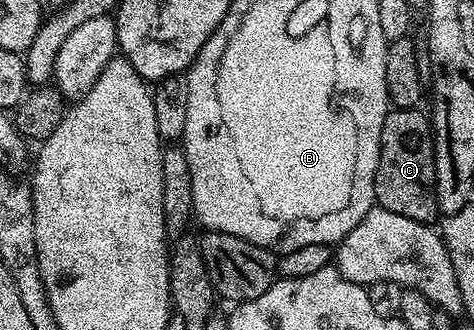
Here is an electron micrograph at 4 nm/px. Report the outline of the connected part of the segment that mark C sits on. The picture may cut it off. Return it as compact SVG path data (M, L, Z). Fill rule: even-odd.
M401 107L388 110L385 125L381 125L381 149L375 174L375 201L389 213L401 213L409 221L421 221L431 225L439 218L439 202L435 196L435 133L430 118L422 110Z

